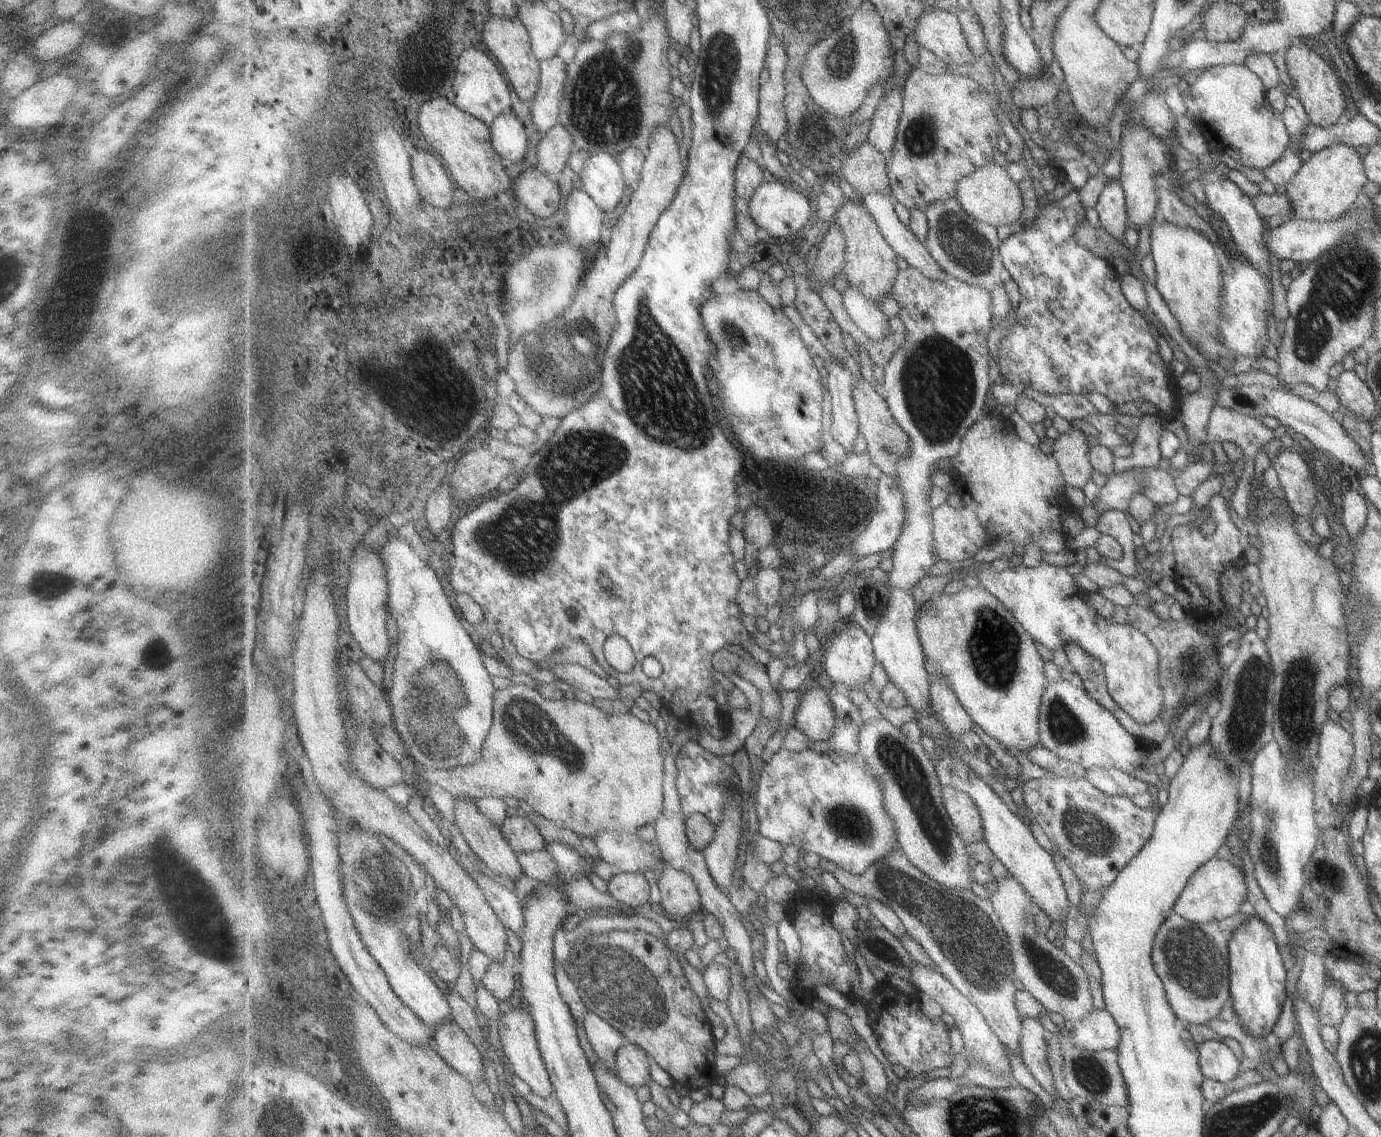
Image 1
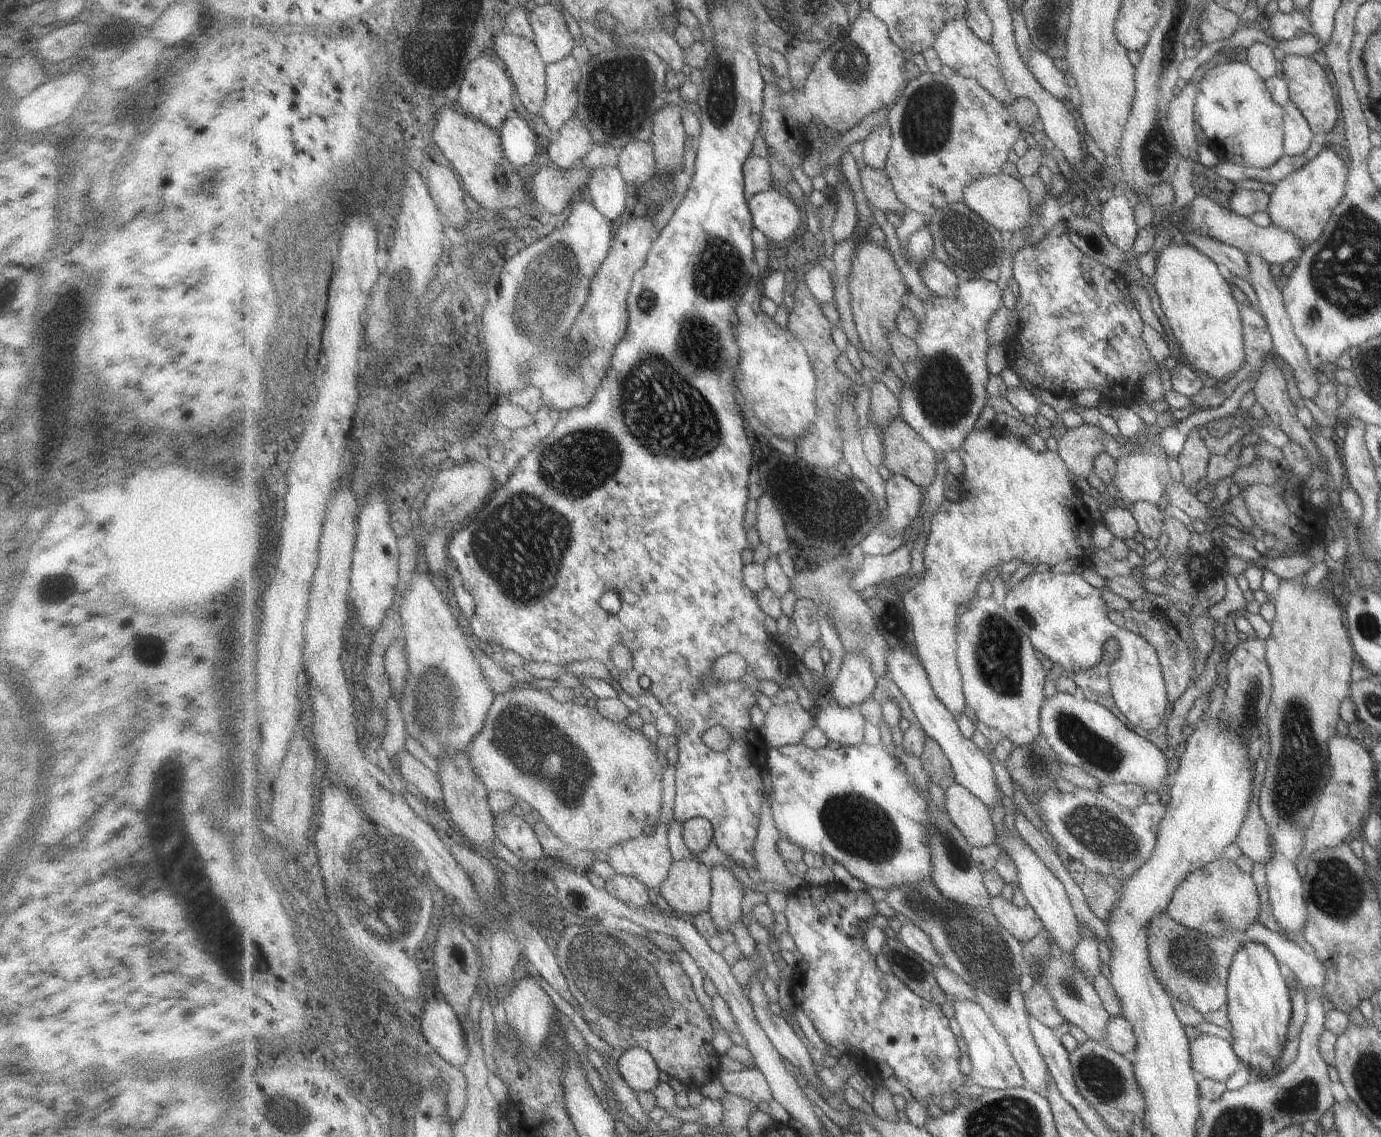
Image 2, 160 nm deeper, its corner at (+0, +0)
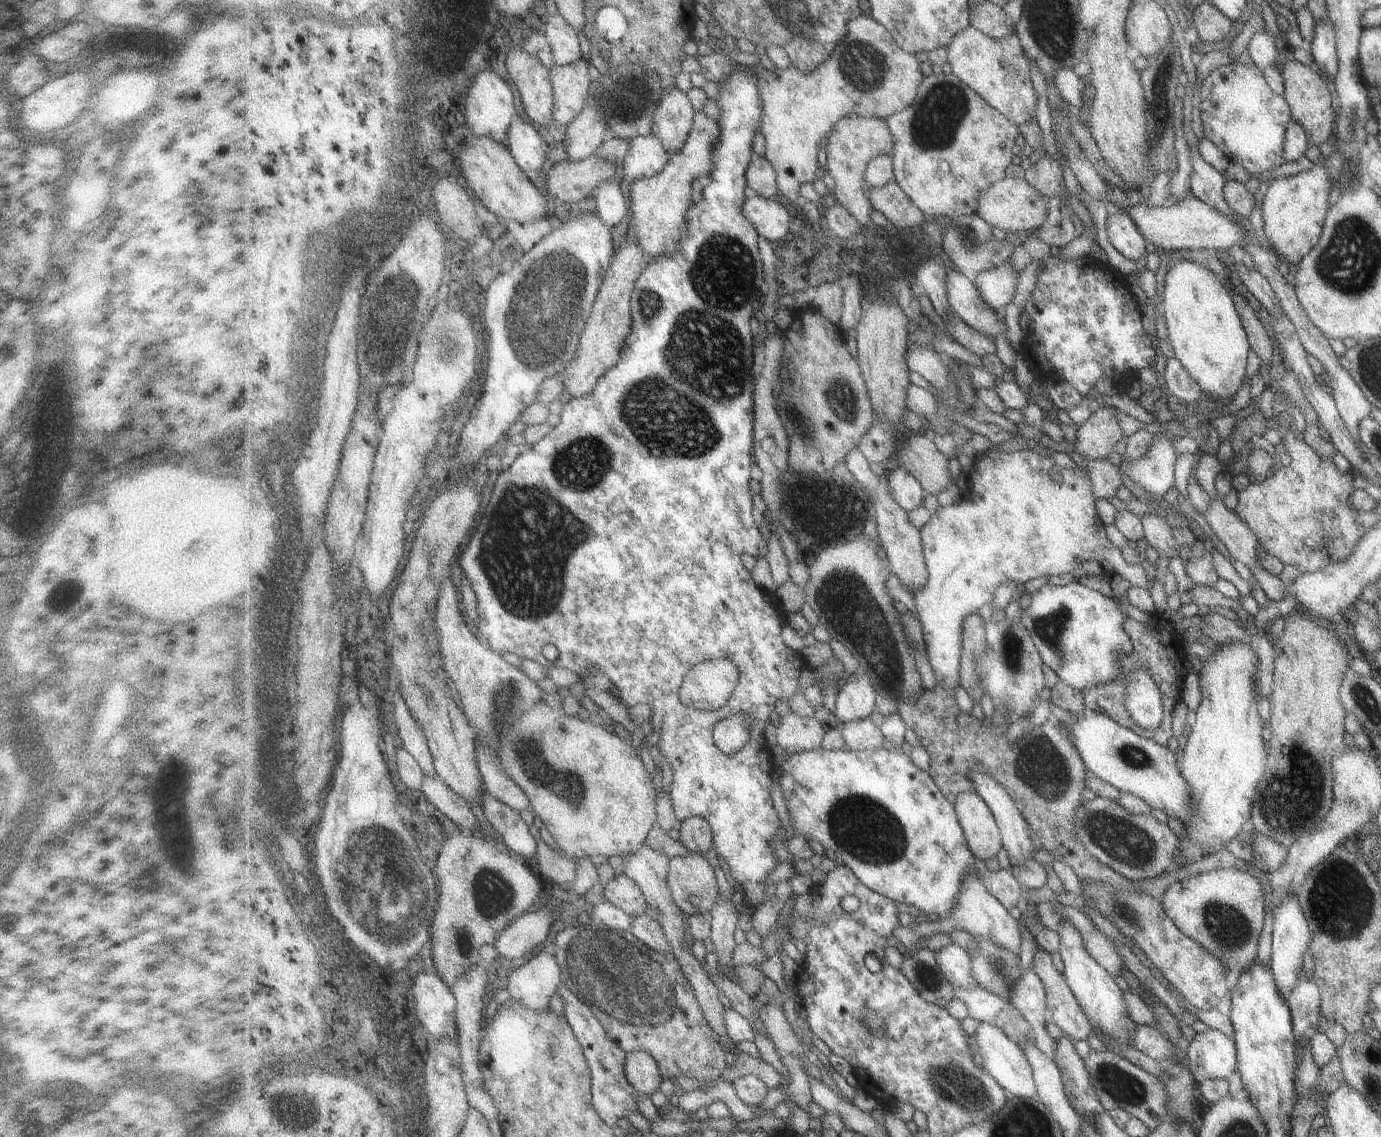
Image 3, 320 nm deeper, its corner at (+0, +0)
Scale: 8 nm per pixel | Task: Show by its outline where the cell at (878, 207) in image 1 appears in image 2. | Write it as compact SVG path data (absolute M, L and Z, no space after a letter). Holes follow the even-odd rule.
M935 258L928 259L919 270L921 280L933 293L942 297L955 297L960 286L956 272L944 262Z

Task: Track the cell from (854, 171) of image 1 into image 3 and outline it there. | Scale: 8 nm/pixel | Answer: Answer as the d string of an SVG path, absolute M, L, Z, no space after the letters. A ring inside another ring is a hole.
M893 179L884 187L869 189L870 201L889 222L900 229L916 229L929 221L929 217L909 198Z

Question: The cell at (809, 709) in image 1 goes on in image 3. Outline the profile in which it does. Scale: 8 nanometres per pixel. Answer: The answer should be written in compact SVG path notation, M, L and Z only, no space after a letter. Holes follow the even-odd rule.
M871 719L849 721L840 726L846 744L853 750L883 749L887 739Z

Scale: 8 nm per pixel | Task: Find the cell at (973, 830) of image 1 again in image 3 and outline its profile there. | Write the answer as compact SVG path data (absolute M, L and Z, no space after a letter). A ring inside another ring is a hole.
M977 792L961 793L954 806L973 854L984 861L997 858L1004 841L990 806Z

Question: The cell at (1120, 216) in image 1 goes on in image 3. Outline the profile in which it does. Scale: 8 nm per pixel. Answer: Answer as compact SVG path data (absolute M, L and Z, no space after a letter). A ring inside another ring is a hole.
M1111 208L1107 220L1107 232L1113 246L1128 259L1140 261L1146 258L1145 237L1126 209Z

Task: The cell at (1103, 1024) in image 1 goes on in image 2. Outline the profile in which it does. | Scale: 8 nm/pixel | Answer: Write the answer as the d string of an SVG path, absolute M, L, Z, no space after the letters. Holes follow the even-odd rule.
M1112 1016L1108 1024L1108 1034L1104 1044L1135 1062L1138 1038L1134 1031L1134 1024L1123 1016Z

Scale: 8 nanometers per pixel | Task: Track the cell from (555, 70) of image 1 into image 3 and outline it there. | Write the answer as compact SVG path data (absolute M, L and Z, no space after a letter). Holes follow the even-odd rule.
M581 58L573 64L556 64L551 69L555 92L553 116L559 128L564 129L587 106L592 83L590 65Z

